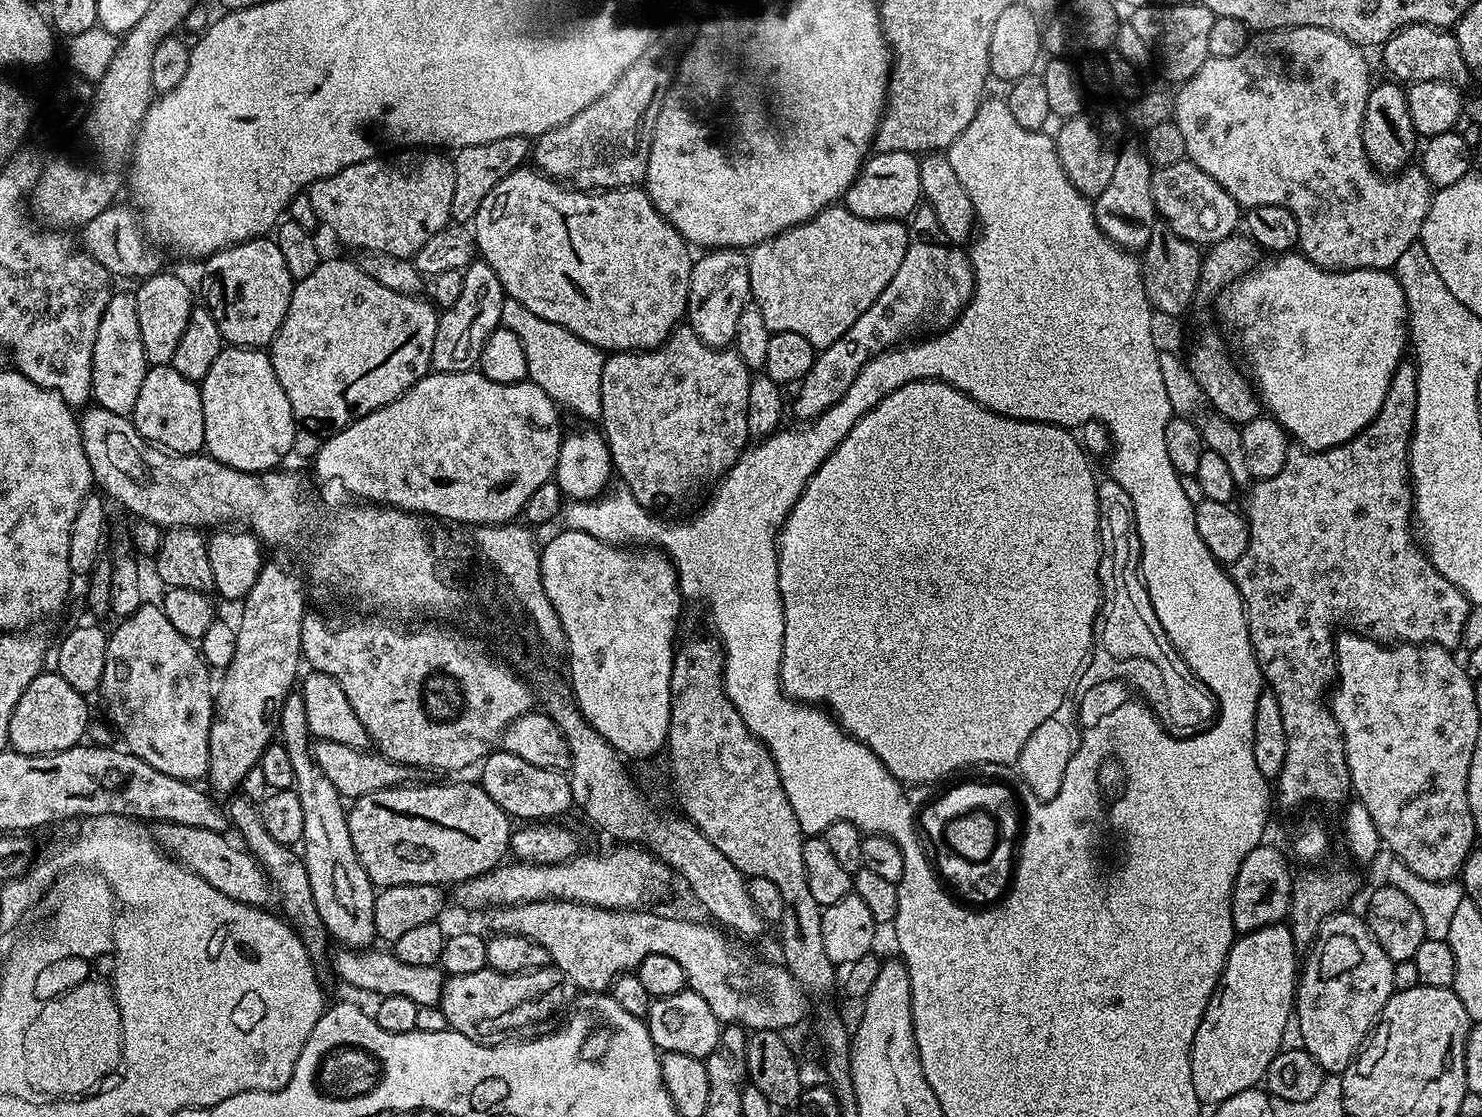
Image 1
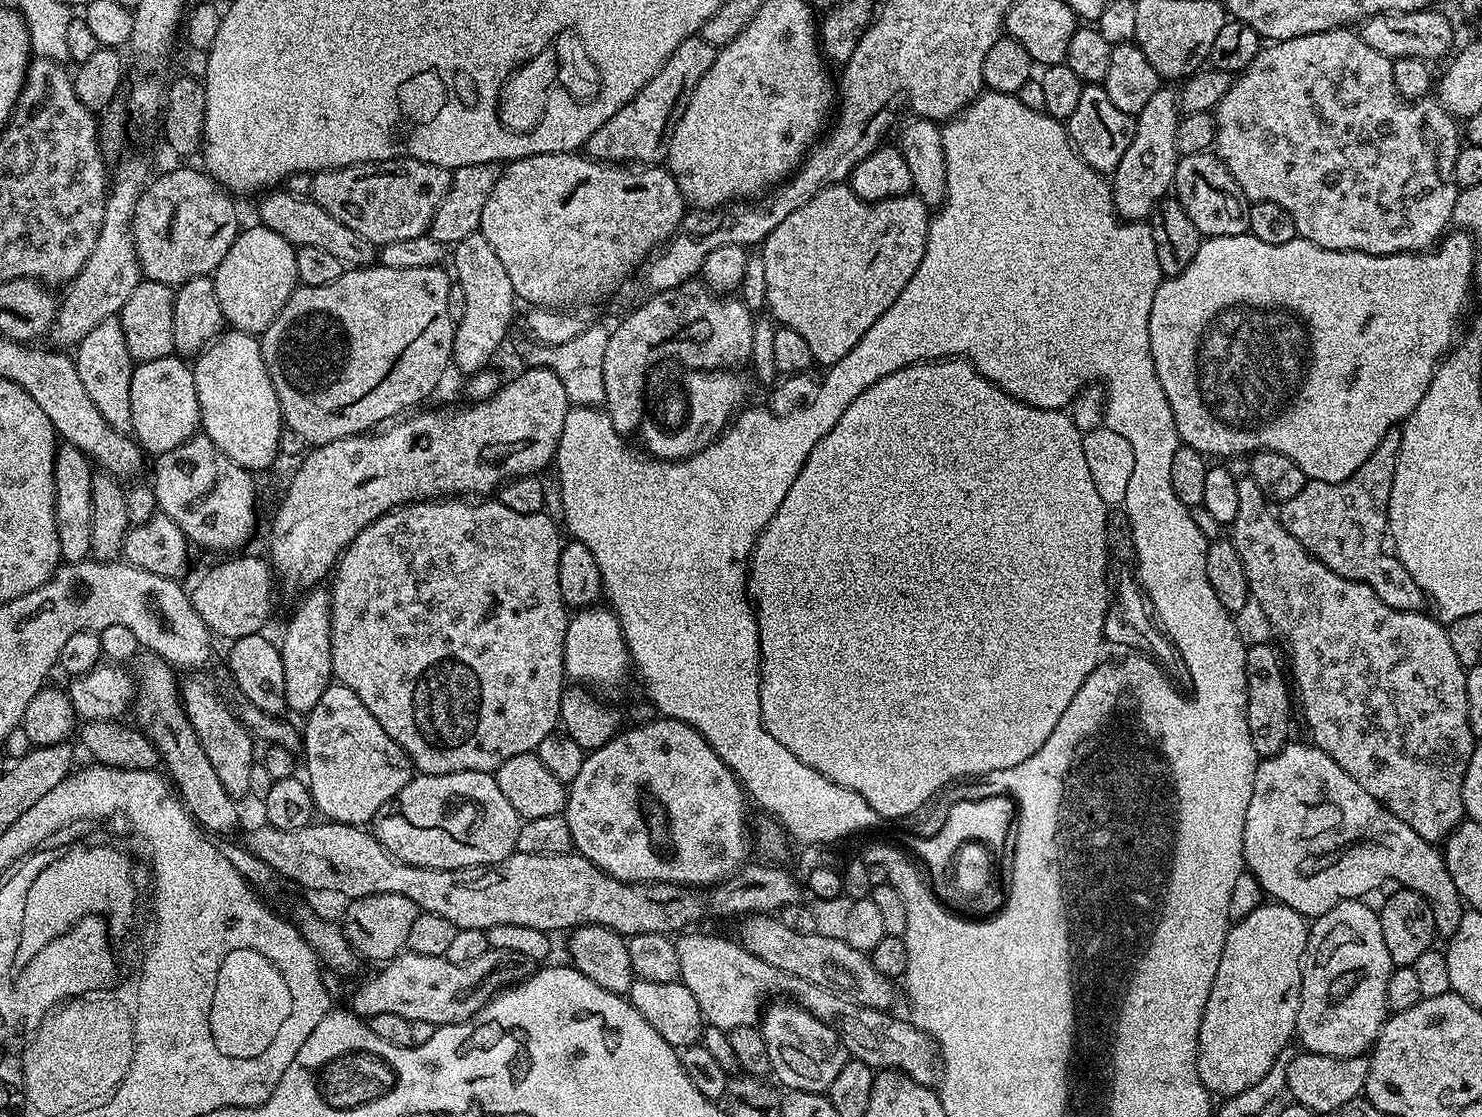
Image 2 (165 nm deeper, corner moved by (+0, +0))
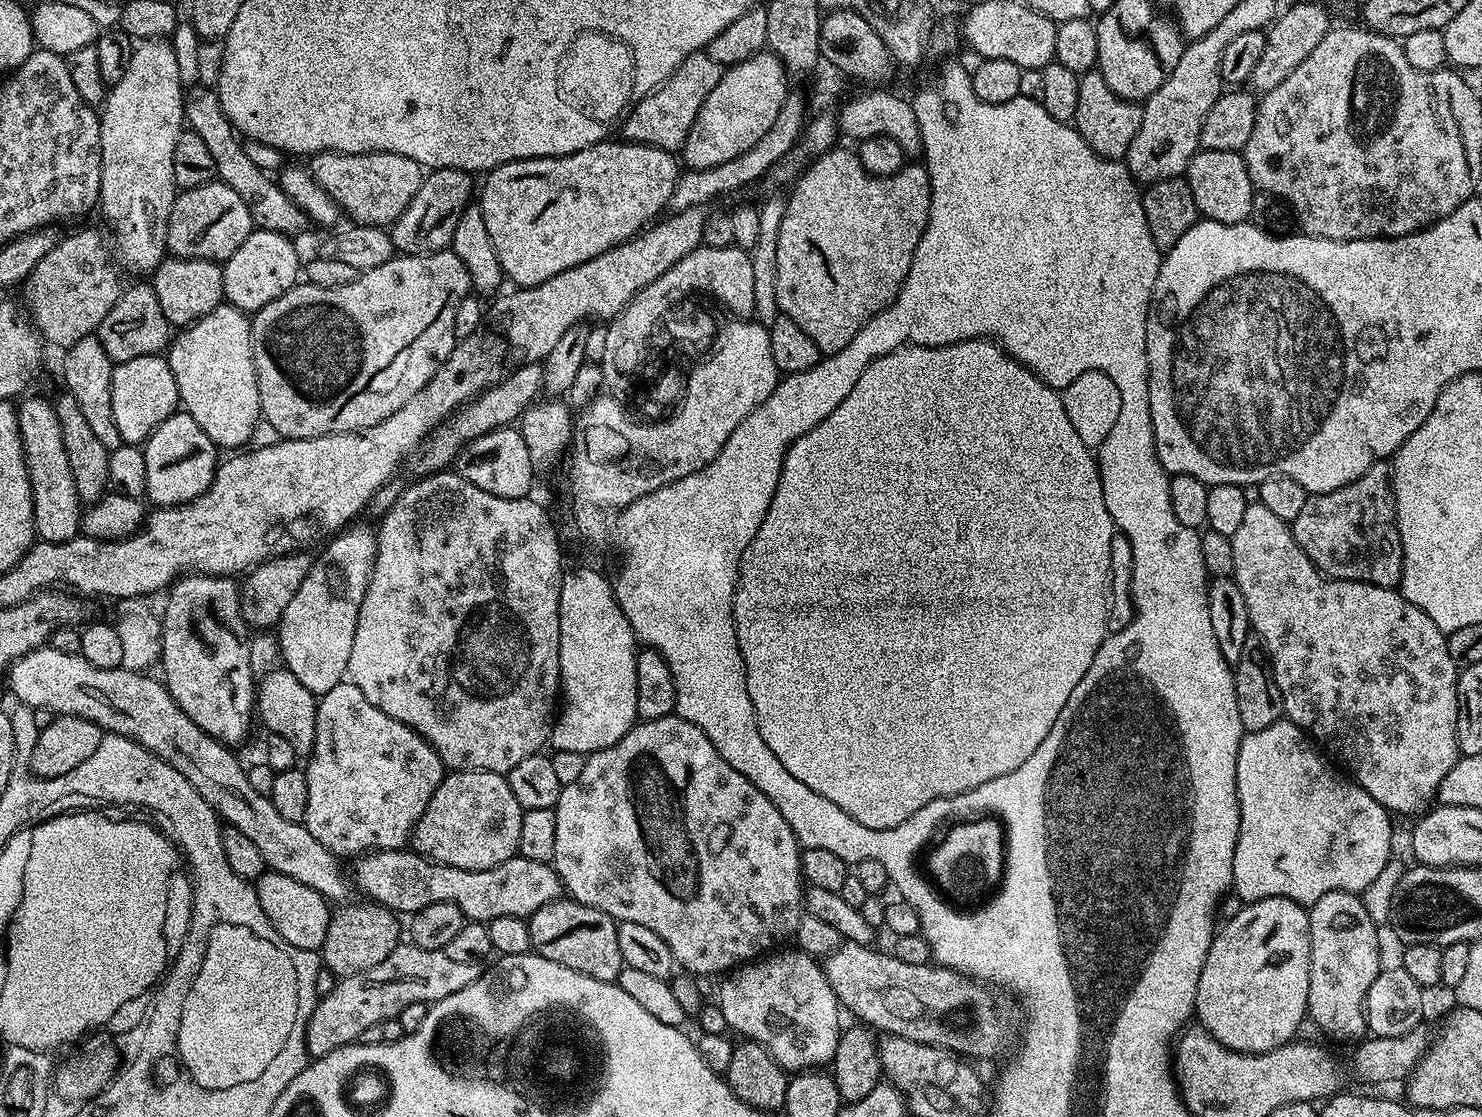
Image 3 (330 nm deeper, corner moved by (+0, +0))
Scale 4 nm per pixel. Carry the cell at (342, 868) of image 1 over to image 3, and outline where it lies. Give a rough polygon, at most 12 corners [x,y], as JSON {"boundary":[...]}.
{"boundary":[[353,523],[286,606],[278,656],[319,698],[345,683],[376,557]]}

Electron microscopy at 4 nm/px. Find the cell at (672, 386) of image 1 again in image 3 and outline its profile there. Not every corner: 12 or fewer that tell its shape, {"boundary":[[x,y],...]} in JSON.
{"boundary":[[701,246],[607,321],[606,350],[644,340],[676,288],[716,288],[736,318],[754,313],[745,249]]}

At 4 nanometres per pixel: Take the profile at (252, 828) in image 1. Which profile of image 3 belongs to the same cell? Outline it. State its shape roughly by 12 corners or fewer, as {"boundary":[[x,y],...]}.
{"boundary":[[240,584],[167,589],[158,668],[206,734],[237,746],[257,677]]}

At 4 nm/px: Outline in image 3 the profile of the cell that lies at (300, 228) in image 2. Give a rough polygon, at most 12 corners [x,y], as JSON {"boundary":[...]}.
{"boundary":[[208,86],[184,93],[184,123],[246,202],[257,229],[296,238],[308,217],[248,157]]}

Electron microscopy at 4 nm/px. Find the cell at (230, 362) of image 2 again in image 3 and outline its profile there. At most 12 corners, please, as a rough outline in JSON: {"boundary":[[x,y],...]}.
{"boundary":[[227,302],[166,349],[217,449],[262,418],[249,313]]}

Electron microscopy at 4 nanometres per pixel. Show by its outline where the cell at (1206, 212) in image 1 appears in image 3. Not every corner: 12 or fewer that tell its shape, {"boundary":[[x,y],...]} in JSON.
{"boundary":[[1201,150],[1186,179],[1203,219],[1243,224],[1254,185],[1241,153]]}

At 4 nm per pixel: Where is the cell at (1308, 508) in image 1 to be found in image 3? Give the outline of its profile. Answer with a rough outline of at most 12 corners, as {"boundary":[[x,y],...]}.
{"boundary":[[1392,470],[1309,495],[1290,527],[1325,576],[1399,589]]}

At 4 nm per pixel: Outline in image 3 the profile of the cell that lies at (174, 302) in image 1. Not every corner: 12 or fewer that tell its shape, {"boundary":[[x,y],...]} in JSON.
{"boundary":[[151,283],[125,287],[94,334],[113,365],[161,355],[168,319]]}

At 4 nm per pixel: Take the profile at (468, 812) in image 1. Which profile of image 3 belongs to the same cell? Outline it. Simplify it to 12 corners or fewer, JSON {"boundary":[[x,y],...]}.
{"boundary":[[449,771],[410,844],[486,870],[518,853],[526,809],[499,772]]}

